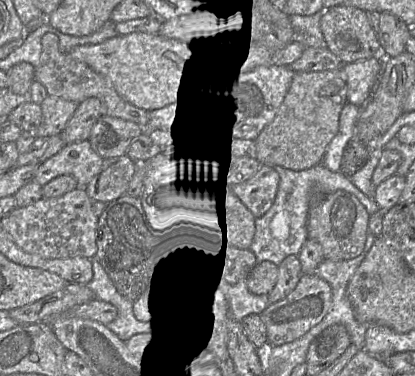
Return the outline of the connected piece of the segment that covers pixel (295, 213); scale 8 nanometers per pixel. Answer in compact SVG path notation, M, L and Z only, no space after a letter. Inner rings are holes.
M347 102L341 110L339 129L327 146L321 162L309 169L292 171L276 167L279 177L278 189L275 199L269 210L255 223L250 224L250 240L245 250L244 257L251 266L261 262L271 262L279 265L286 257L296 256L304 242L308 239L308 189L313 183L320 183L329 190L343 190L354 195L369 215L379 210L373 197L372 175L380 161L381 151L370 151L366 164L351 178L340 172L341 160L348 142L355 136L355 123L360 107Z

